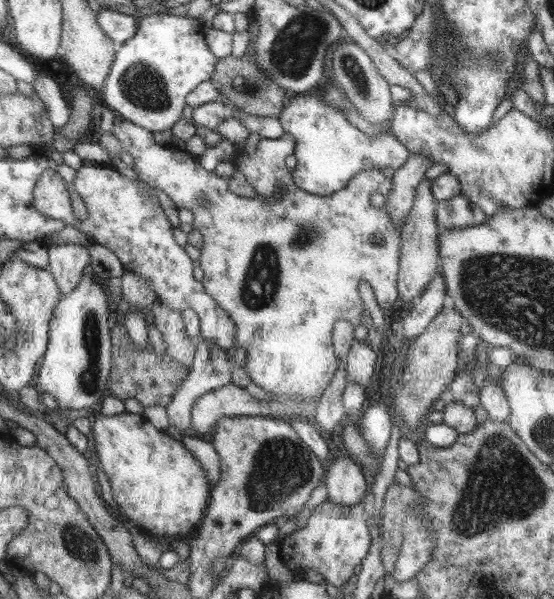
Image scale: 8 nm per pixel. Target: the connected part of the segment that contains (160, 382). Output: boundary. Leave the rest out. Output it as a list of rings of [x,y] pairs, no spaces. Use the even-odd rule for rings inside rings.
[[[116,313],[113,327],[113,378],[109,382],[110,393],[121,401],[137,399],[143,407],[161,405],[166,408],[171,403],[173,395],[177,393],[180,383],[188,376],[190,367],[183,367],[169,357],[153,357],[153,351],[150,350],[146,353],[135,350],[123,320],[123,316]]]

